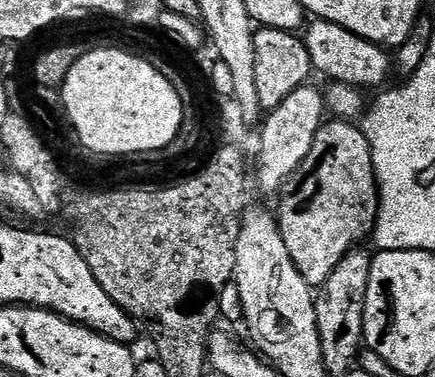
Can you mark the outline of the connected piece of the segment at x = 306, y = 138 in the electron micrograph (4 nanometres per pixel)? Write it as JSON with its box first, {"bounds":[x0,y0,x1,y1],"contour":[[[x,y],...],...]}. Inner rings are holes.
{"bounds":[260,83,325,195],"contour":[[[312,83],[290,91],[290,95],[286,95],[286,99],[282,99],[282,103],[278,103],[278,107],[274,107],[263,118],[264,130],[260,133],[260,185],[266,192],[276,195],[283,190],[285,181],[296,172],[306,155],[310,155],[310,147],[314,147],[314,139],[325,120],[325,94],[321,90],[319,93]]]}

